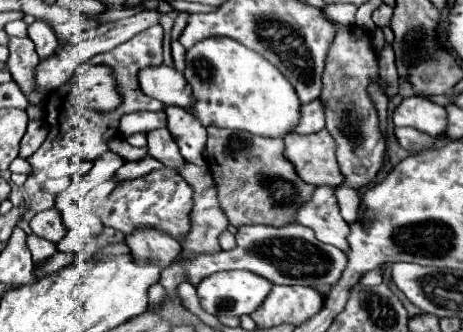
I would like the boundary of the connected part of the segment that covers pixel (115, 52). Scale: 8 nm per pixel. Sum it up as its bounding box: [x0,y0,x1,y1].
[96,25,164,111]

